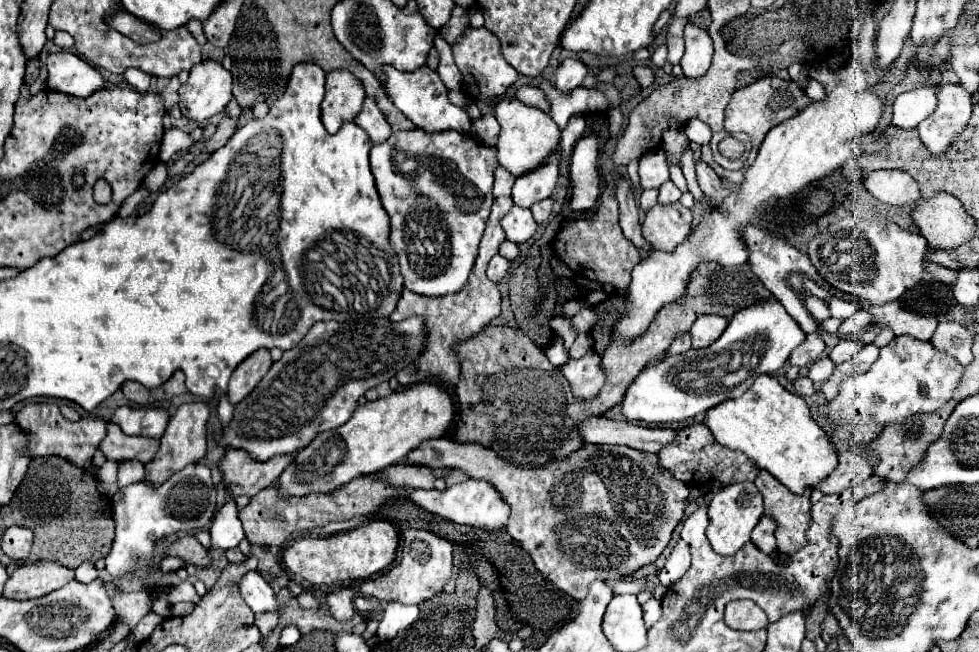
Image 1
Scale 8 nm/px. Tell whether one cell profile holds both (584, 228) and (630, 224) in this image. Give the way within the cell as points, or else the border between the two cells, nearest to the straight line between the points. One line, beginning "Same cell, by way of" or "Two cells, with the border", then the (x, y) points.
Two cells, with the border (615, 185), (616, 198), (619, 202), (621, 229), (624, 236), (640, 252)

